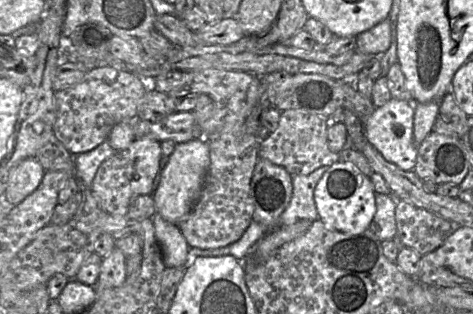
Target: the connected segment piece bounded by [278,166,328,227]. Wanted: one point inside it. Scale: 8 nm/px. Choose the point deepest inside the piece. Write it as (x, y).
(302, 206)

